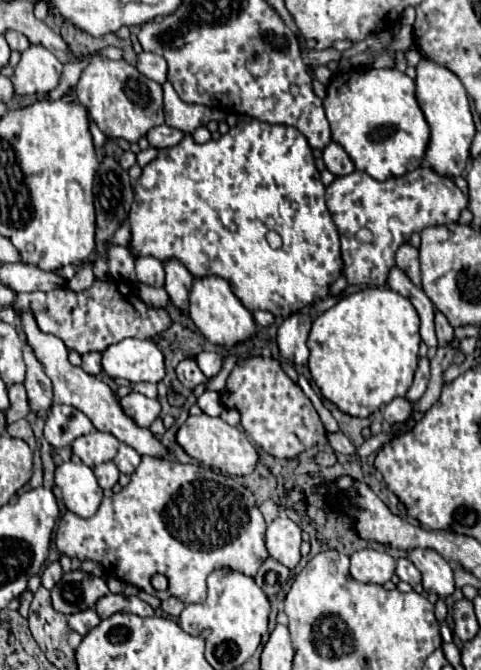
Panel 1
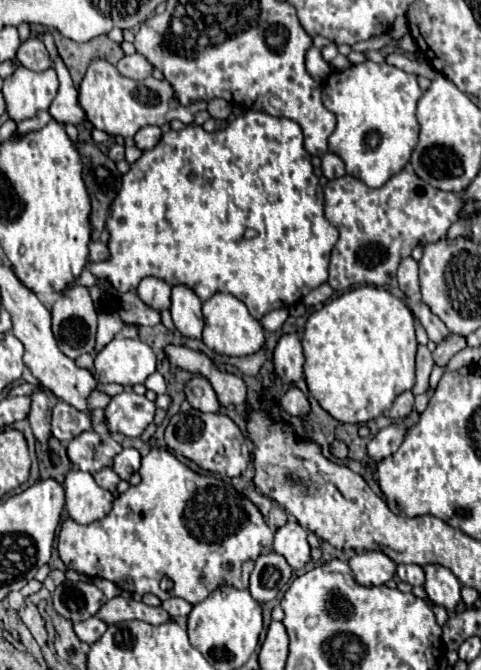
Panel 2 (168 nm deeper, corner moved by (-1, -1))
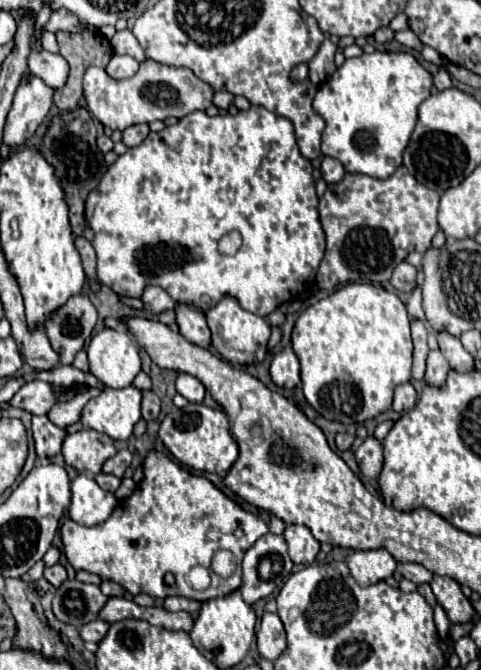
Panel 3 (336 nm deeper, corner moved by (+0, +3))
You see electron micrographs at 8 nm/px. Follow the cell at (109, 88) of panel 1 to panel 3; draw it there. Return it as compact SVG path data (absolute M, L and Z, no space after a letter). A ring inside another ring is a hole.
M145 58L139 72L127 80L113 80L101 68L87 68L83 78L83 92L89 112L111 130L125 130L133 124L149 124L169 116L185 118L195 110L205 110L213 104L213 88L199 80L189 68L175 68Z

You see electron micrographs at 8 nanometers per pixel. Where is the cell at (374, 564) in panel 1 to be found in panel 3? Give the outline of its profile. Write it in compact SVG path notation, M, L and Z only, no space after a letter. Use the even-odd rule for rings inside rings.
M355 550L347 556L351 576L361 586L371 586L393 576L397 562L387 550Z

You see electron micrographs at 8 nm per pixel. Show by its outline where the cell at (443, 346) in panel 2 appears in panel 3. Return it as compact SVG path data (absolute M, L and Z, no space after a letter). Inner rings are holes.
M431 350L427 356L427 370L425 370L425 382L431 386L441 388L447 380L447 372L449 372L449 364L445 360L445 356L441 354L441 350Z

